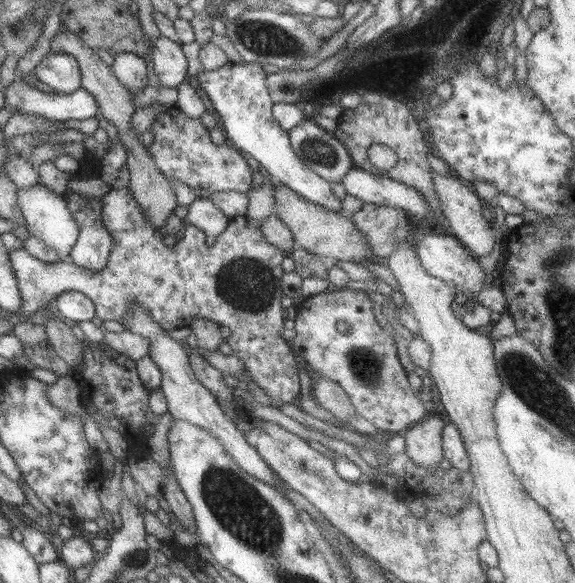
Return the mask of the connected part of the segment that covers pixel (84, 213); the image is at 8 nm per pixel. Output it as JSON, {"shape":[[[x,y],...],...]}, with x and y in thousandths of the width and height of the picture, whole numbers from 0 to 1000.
{"shape":[[[123,328],[113,329],[111,338],[123,372],[137,388],[118,448],[139,460],[170,467],[183,458],[197,420],[197,408],[176,383],[176,343]]]}

